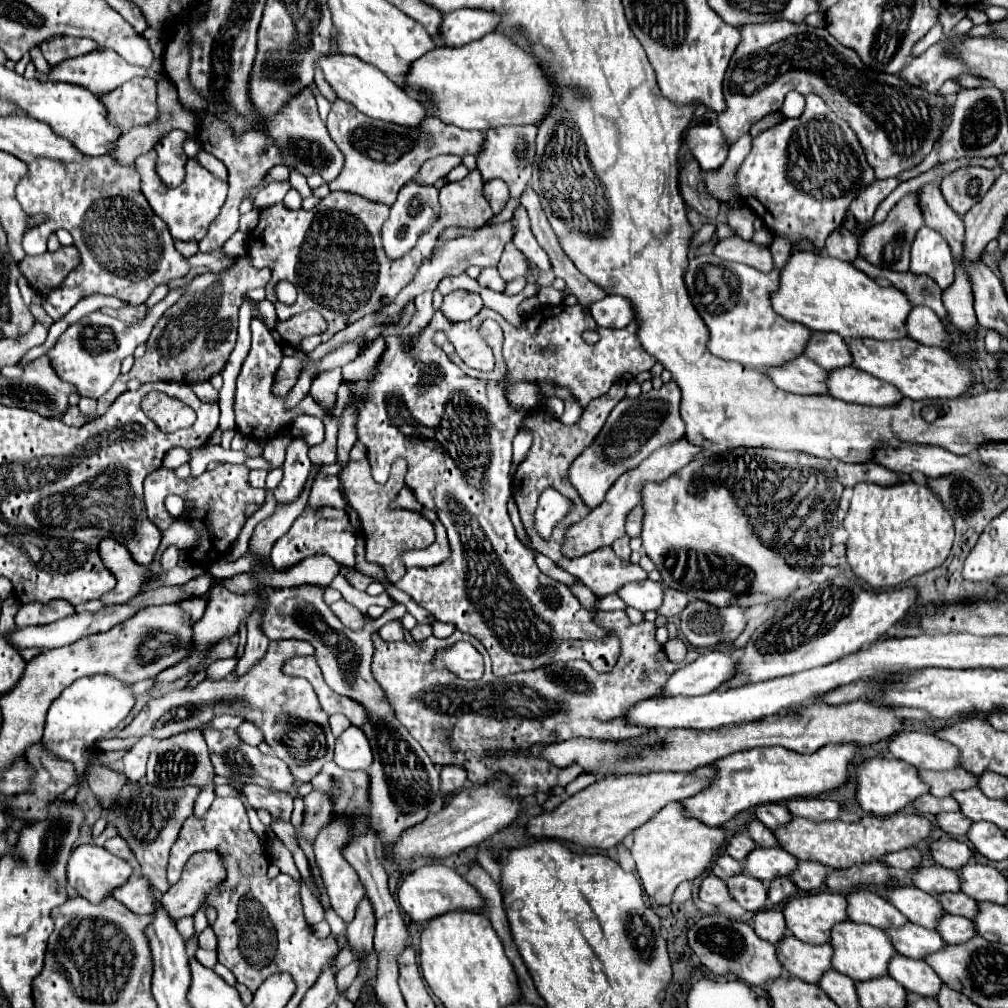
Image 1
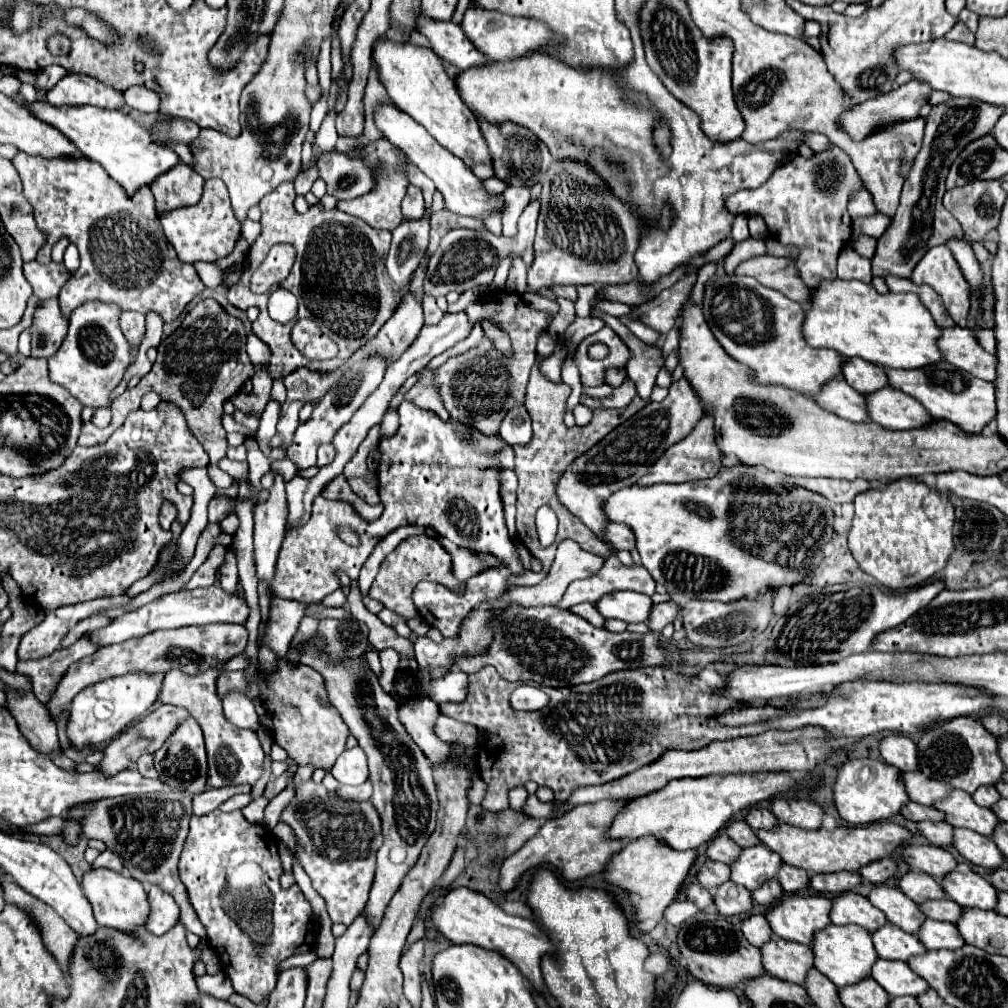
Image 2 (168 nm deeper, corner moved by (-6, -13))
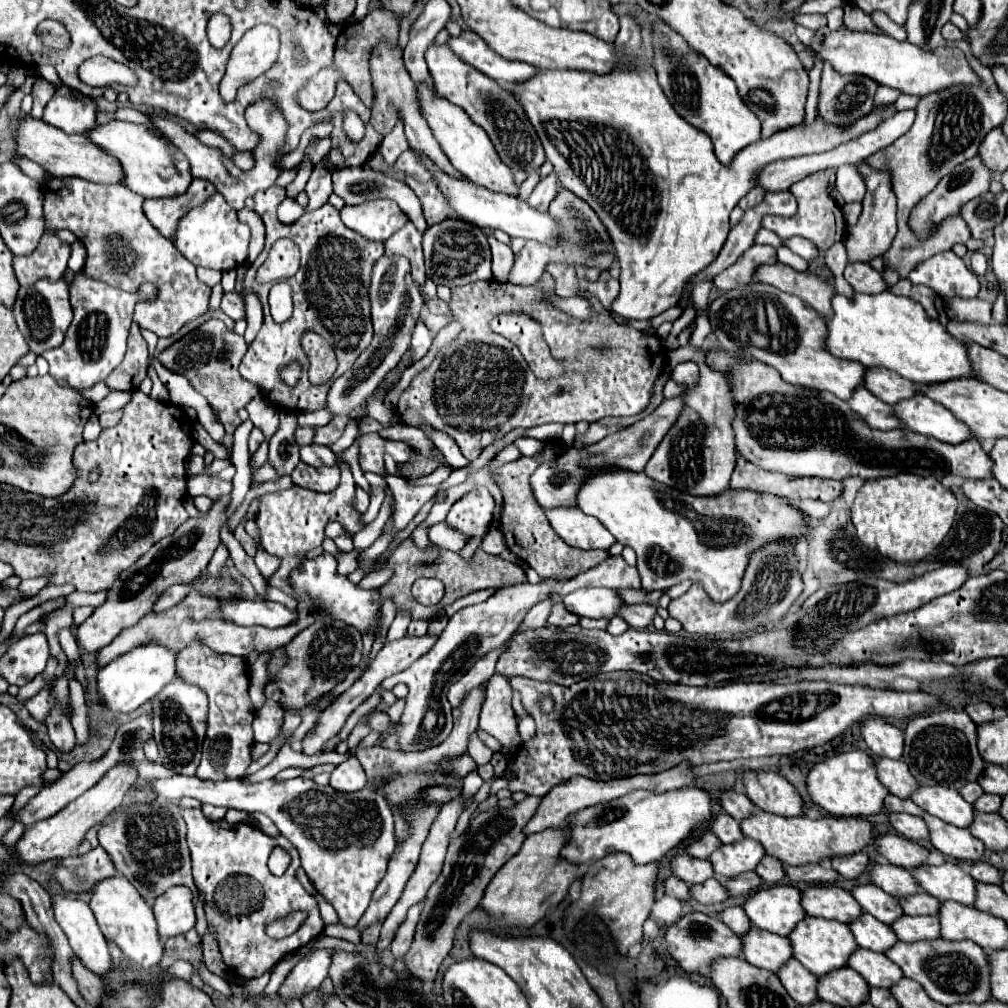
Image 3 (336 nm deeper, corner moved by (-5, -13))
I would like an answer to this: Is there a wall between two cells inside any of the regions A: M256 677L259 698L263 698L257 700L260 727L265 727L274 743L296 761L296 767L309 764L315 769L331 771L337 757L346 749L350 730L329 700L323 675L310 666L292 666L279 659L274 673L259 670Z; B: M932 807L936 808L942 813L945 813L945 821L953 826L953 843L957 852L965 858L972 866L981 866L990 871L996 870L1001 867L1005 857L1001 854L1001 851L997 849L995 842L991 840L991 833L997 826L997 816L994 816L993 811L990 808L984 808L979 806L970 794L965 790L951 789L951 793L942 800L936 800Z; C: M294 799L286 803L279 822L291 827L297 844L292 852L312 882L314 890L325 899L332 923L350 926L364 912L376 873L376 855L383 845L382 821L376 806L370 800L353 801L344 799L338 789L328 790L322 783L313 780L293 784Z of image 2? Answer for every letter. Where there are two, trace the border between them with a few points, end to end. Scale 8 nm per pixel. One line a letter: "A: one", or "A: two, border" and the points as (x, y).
A: one
B: two, border (953, 827), (966, 827), (990, 836)
C: one

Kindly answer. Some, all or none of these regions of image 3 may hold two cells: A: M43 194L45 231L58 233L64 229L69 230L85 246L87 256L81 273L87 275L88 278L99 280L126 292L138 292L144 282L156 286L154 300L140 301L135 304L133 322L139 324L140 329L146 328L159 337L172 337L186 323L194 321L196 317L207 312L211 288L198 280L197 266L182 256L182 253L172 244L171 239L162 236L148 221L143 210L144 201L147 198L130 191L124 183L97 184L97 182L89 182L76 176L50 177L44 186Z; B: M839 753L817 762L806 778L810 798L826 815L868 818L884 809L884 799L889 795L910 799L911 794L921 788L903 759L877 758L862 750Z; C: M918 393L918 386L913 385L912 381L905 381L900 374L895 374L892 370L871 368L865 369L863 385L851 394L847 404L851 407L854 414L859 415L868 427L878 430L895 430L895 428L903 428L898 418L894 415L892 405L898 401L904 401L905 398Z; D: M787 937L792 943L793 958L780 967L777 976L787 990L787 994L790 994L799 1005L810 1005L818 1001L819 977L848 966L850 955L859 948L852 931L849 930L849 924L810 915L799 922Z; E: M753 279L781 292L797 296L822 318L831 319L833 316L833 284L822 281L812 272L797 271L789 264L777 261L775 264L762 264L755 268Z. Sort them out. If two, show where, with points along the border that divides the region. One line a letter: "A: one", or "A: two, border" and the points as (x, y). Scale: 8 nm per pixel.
A: one
B: two, border (874, 757), (876, 777), (888, 790), (889, 794)
C: two, border (863, 384), (870, 392), (891, 405)
D: two, border (793, 958), (798, 960), (806, 969), (819, 976)
E: one

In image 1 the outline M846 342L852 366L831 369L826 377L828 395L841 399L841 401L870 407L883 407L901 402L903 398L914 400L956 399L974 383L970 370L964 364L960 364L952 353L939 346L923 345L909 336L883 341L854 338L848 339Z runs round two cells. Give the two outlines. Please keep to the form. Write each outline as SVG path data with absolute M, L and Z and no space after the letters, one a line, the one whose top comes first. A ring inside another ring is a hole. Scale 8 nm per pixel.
M909 336L892 340L848 339L852 366L893 385L904 398L914 400L956 399L974 383L970 370L939 346L923 345Z
M853 366L828 371L826 386L831 397L870 407L894 405L904 398L893 385Z

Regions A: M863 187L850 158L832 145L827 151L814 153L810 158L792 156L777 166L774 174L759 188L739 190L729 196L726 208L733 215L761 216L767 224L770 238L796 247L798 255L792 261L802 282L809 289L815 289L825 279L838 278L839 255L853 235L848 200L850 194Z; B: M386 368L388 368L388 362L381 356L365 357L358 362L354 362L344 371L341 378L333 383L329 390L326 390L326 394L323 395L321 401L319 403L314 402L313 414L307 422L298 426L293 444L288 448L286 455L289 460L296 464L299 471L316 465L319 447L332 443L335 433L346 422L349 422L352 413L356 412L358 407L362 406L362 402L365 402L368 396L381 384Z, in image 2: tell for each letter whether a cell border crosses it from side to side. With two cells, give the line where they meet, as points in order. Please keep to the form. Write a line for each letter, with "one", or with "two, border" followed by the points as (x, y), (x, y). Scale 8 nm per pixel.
A: one
B: one

